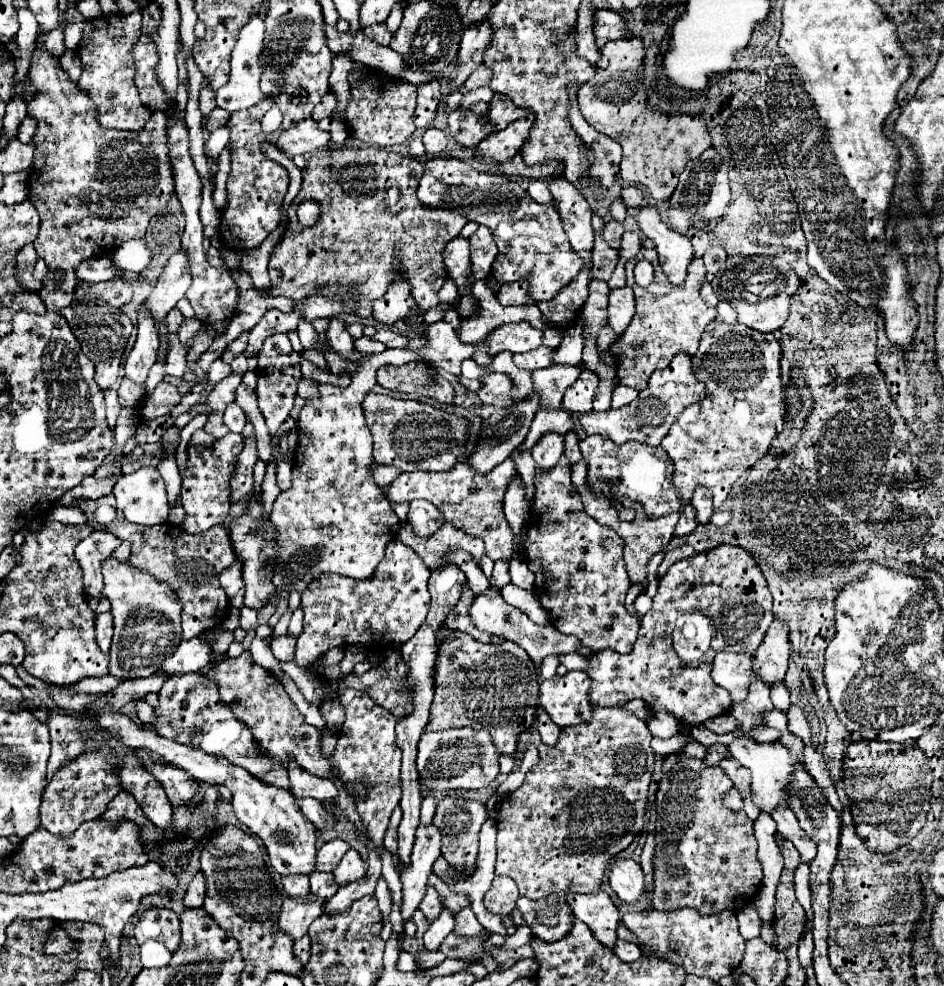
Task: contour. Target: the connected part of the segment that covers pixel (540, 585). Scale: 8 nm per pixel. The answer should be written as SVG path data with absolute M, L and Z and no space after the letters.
M563 455L551 469L535 469L535 497L531 505L529 521L525 523L523 555L527 567L535 575L535 595L541 607L547 611L551 625L565 633L579 637L583 647L593 651L613 649L617 653L631 653L637 641L639 619L625 611L625 595L629 591L625 561L623 561L623 539L609 527L599 525L593 517L585 515L583 501L571 483L571 463Z

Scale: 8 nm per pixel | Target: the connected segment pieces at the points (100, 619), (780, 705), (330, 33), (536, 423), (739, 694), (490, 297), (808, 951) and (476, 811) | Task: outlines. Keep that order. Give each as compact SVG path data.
M101 613L101 615L97 615L95 631L97 631L99 649L101 649L103 653L109 653L109 645L111 645L111 637L113 637L113 617L111 617L111 613Z
M777 681L777 683L771 685L771 701L781 711L787 711L789 709L791 699L789 699L789 689L787 689L785 681Z
M325 25L323 31L325 31L327 47L331 49L331 53L345 53L345 55L351 53L353 61L359 61L359 63L363 61L365 65L371 65L371 69L387 73L389 77L399 75L399 77L403 77L405 81L409 81L413 85L427 83L431 79L441 79L441 75L411 71L409 65L403 61L403 57L397 51L371 41L363 33L363 29L341 33L341 31L337 31L337 27Z
M563 407L559 409L539 409L535 419L533 419L533 425L531 425L531 431L527 435L527 441L523 443L527 449L533 449L533 445L539 441L539 437L547 431L555 431L555 433L567 433L573 429L573 419L571 419L571 413L565 411Z
M717 653L713 659L711 677L715 685L727 689L735 701L743 701L749 693L751 653Z
M485 279L477 281L473 285L471 293L479 299L479 311L473 317L461 321L461 327L457 329L457 335L463 343L477 343L491 329L495 329L503 323L527 321L535 329L547 329L551 325L551 321L545 319L543 313L539 309L535 309L535 305L529 305L529 307L503 307L497 301L497 297L493 295L493 291L485 285Z
M807 931L801 939L801 945L799 945L799 961L803 967L811 965L813 963L813 937L811 937L811 931Z
M443 797L437 805L433 823L439 827L443 835L443 847L441 855L451 867L457 869L467 869L471 871L475 867L475 857L477 857L477 843L479 843L479 829L487 821L487 809L481 801L477 799L461 799L461 797Z

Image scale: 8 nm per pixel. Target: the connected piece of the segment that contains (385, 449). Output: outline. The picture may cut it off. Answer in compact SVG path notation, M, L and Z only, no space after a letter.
M367 393L363 403L363 413L367 427L373 435L373 457L379 465L395 465L401 471L447 471L451 469L459 457L463 457L463 445L465 445L465 433L467 433L467 421L463 417L457 417L453 413L447 413L445 409L435 409L429 403L421 401L401 401L393 399L389 395L379 393Z

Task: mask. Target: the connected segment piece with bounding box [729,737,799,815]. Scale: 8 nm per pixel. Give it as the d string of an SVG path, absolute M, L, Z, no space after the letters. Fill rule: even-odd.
M741 737L735 739L729 745L731 755L751 771L751 799L759 811L771 815L779 807L789 807L789 797L791 797L791 781L795 777L795 765L799 759L789 753L789 749L777 739L777 741L767 741L759 743L753 737Z

